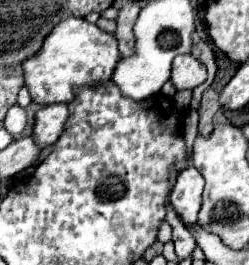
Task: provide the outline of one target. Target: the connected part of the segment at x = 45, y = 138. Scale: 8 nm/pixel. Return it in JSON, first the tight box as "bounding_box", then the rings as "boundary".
{"bounding_box":[33,104,69,148],"boundary":[[[49,104],[35,114],[33,140],[39,144],[39,148],[47,148],[57,142],[57,138],[63,132],[67,116],[69,116],[69,110],[65,104]]]}

